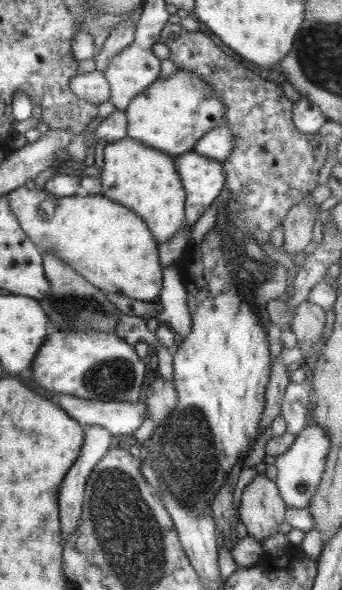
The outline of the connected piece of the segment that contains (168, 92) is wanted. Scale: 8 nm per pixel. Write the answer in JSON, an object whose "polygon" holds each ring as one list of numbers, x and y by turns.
{"polygon":[[177,69,165,80,157,80,146,87,123,112,127,137,174,157,192,151,206,131,223,123,225,103,205,80,193,72]]}

